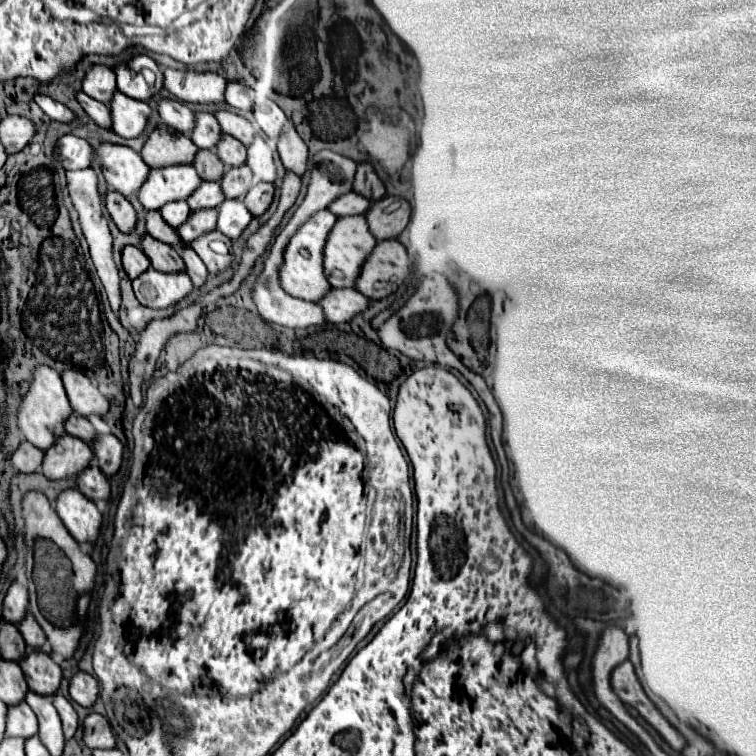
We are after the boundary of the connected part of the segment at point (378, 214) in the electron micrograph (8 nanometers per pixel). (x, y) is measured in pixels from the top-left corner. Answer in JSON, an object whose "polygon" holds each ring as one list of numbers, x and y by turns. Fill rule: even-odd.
{"polygon":[[383,197,379,201,375,201,367,213,365,213,365,219,367,219,367,225,373,233,373,237,377,237,377,241,383,241,383,239,393,239,397,237,405,225,409,223,409,215,411,215,411,207,409,203,403,199,401,201,401,207,393,213,383,213,383,209,391,203,399,201,399,197]]}

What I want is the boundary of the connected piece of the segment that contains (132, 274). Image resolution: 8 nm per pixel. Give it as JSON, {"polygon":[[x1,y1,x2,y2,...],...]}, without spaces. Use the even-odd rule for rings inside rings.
{"polygon":[[123,247,121,251,121,265,125,269,125,273,129,275,129,279,135,279,139,273,143,273,151,263,145,257,145,253,139,247]]}

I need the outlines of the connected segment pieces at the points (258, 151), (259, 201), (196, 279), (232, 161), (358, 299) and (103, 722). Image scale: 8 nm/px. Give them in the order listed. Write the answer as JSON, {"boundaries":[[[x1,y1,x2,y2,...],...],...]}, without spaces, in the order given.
{"boundaries":[[[255,135,255,141,247,145,247,165,253,171,253,177,259,181,275,181,275,163,269,145,261,135]],[[255,183,243,197,243,203,249,207,253,215,261,215,271,205,271,199,273,199,273,185]],[[181,243,181,247,179,247,177,251,179,251,179,255,183,257,185,271,187,271,187,275,191,277,193,285,203,287,203,283,205,283,205,279,207,279,207,275,209,275,209,271,207,271,207,267,203,265,203,261,197,257,197,253,195,253,187,243]],[[221,133,221,139,217,141,215,153,225,163,225,167,245,163,245,145,227,133]],[[329,289,327,295,319,301,323,315,329,323,349,321,355,313,367,307,367,297,355,289]],[[89,713,83,719,83,743,89,749,115,747,115,735,111,733,109,721,99,713]]]}

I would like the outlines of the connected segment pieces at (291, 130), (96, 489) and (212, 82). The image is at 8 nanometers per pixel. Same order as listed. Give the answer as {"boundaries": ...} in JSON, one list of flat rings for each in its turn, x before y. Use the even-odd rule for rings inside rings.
{"boundaries":[[[287,125,287,129,283,129,283,133,275,139,275,145,277,145,279,157,285,165,285,169,289,169,301,177,305,171,305,163,307,163,307,145,297,135,295,127]],[[95,463,89,465,87,469,83,469,83,473,75,477,75,483,77,483,77,489,85,497,89,497,91,501,95,501,97,497,99,499,107,499,109,497,109,483,107,483,105,475,99,473,99,467]],[[165,67,165,89,169,89,179,101,189,103,219,103,223,101,225,91,225,79,217,73,205,71,175,71]]]}

